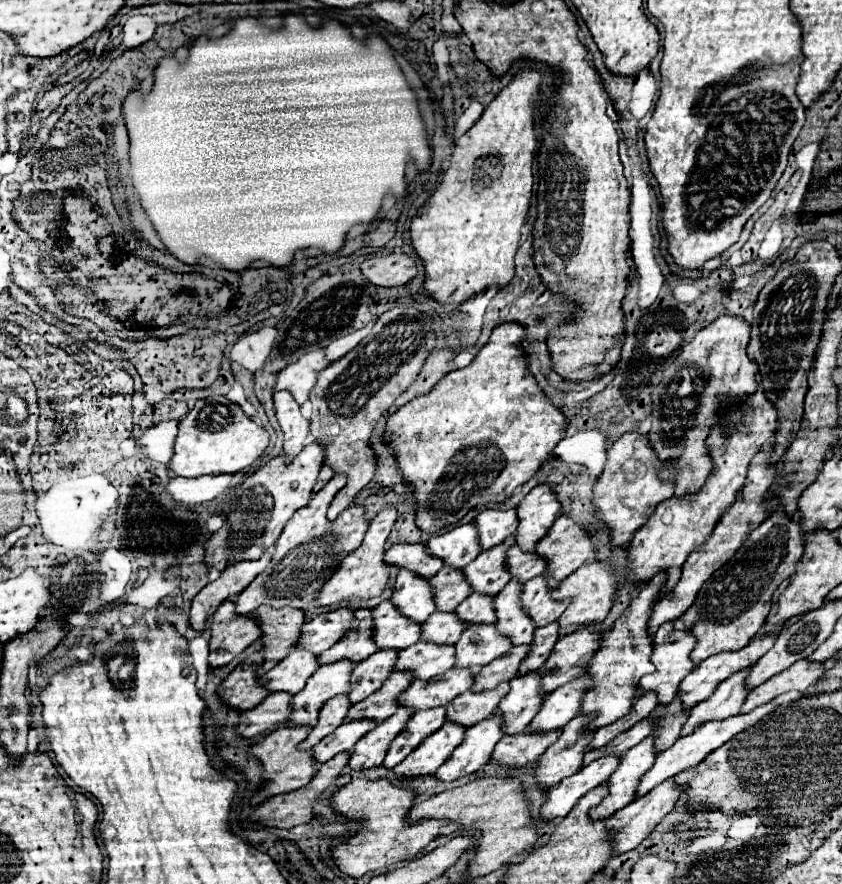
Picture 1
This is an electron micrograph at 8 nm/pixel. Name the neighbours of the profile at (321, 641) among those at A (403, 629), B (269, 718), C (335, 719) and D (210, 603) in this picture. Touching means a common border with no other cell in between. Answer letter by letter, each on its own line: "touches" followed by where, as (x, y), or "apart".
A: apart
B: apart
C: apart
D: apart

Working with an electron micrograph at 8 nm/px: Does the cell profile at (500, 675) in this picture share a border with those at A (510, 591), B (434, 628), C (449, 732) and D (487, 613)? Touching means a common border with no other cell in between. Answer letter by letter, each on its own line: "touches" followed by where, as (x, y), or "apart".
A: touches (522, 643)
B: apart
C: apart
D: apart

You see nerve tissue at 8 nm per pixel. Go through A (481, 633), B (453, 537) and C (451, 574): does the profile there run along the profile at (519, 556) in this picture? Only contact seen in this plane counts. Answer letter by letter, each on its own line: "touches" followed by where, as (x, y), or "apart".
A: apart
B: apart
C: apart

